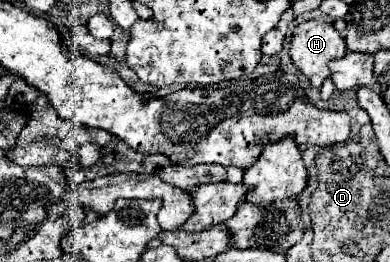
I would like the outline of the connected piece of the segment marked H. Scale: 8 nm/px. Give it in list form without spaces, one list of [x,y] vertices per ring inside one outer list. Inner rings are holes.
[[[309,20],[293,30],[289,48],[291,60],[315,88],[331,76],[329,62],[341,58],[345,52],[345,40],[331,22]]]

